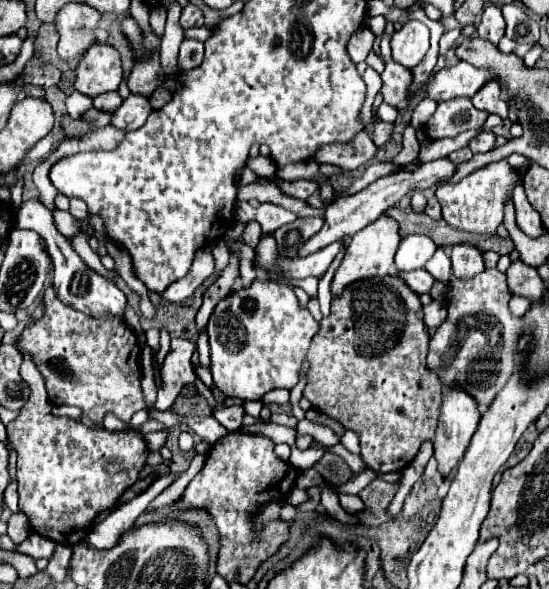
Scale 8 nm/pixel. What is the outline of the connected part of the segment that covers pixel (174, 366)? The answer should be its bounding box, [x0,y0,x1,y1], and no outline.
[154,339,215,411]

